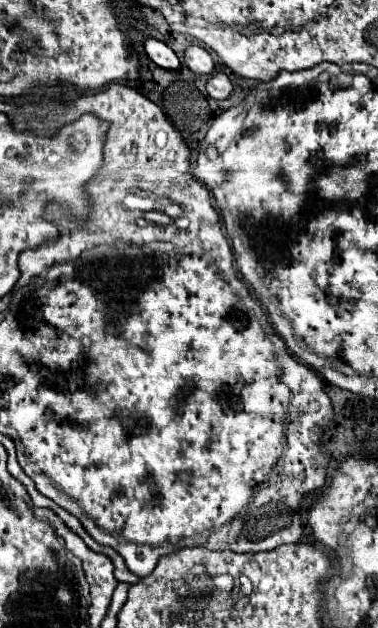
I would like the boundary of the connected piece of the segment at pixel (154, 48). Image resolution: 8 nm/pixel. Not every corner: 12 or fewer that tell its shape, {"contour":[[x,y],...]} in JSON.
{"contour":[[155,37],[143,41],[145,53],[165,69],[181,67],[163,41]]}

